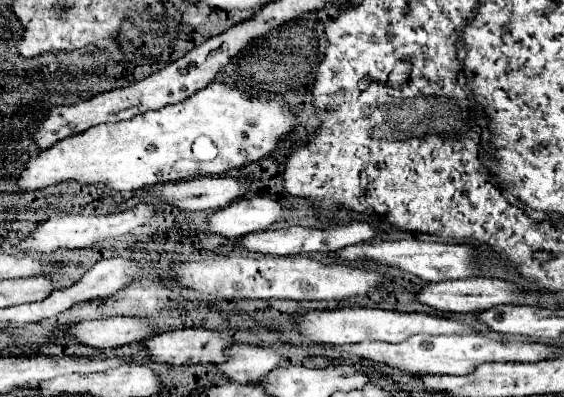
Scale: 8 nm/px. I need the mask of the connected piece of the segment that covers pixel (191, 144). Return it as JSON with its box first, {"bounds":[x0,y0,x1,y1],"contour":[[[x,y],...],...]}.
{"bounds":[16,83,294,193],"contour":[[[210,83],[178,105],[146,111],[130,121],[96,125],[80,135],[58,141],[52,149],[28,161],[26,169],[18,175],[16,191],[30,193],[76,181],[108,193],[164,181],[222,175],[272,153],[276,143],[290,133],[294,125],[294,111],[284,105],[278,95],[260,101],[258,95]]]}

